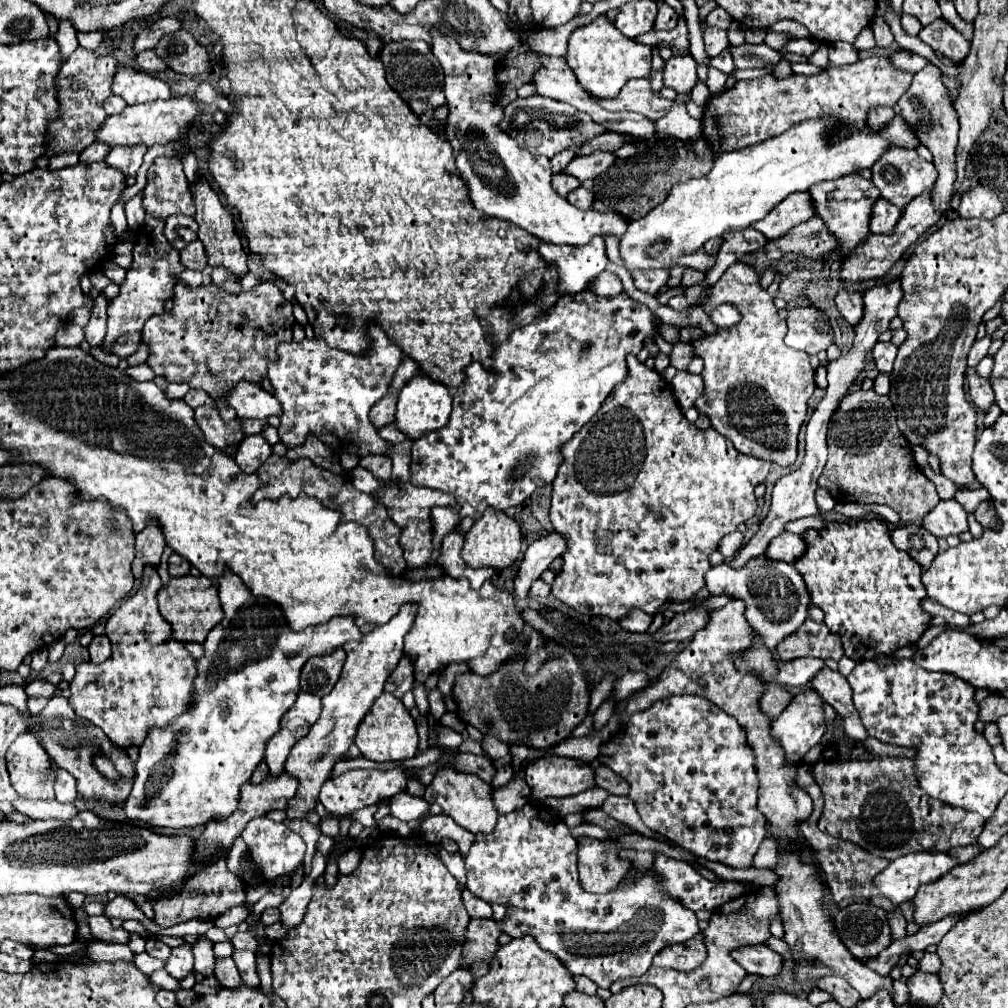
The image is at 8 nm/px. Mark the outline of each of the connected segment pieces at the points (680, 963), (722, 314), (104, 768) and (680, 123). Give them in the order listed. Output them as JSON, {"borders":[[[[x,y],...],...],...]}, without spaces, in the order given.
{"borders":[[[[696,934],[682,944],[672,944],[664,948],[662,952],[658,952],[658,956],[654,956],[652,966],[692,970],[694,966],[702,964],[704,958],[706,958],[706,946],[702,940],[702,934]]],[[[720,304],[712,312],[708,312],[708,318],[716,328],[732,328],[742,320],[742,314],[736,304]]],[[[98,752],[98,756],[94,756],[94,760],[96,760],[96,764],[98,764],[98,770],[106,776],[106,778],[110,778],[110,780],[118,780],[118,772],[114,772],[114,766]]],[[[676,98],[668,114],[658,120],[658,132],[666,132],[666,136],[674,136],[680,140],[692,140],[700,136],[702,126],[700,120],[688,116],[684,98]]]]}

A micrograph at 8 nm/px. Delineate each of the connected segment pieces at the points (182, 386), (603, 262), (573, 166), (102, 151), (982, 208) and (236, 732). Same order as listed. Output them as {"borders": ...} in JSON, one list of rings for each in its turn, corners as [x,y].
{"borders":[[[[180,382],[180,384],[168,384],[168,388],[166,388],[166,396],[170,398],[170,400],[174,400],[174,398],[184,398],[184,394],[190,390],[190,386],[186,384],[186,382]]],[[[594,236],[584,246],[560,246],[540,240],[538,254],[546,262],[546,268],[556,270],[560,294],[582,292],[592,278],[606,270],[610,262],[602,236]]],[[[594,152],[590,156],[578,156],[572,158],[572,162],[566,166],[566,174],[576,176],[578,180],[592,180],[594,176],[602,174],[606,168],[610,168],[618,158],[612,152]]],[[[94,142],[94,144],[90,144],[90,146],[88,146],[88,148],[86,148],[86,150],[80,154],[80,164],[100,162],[100,160],[104,160],[106,152],[108,152],[106,144],[98,144],[98,142]]],[[[976,186],[972,190],[968,190],[962,196],[958,214],[960,218],[994,218],[998,214],[1004,212],[1004,204],[998,200],[998,196],[984,188],[984,186]]],[[[230,568],[218,576],[218,592],[224,618],[216,624],[206,642],[204,654],[196,660],[196,678],[192,704],[166,728],[154,726],[140,746],[136,760],[134,788],[124,802],[124,812],[130,820],[144,820],[150,826],[166,826],[188,830],[206,824],[214,818],[226,818],[238,804],[240,786],[250,780],[254,768],[264,758],[264,746],[270,736],[280,730],[280,718],[296,702],[300,692],[300,670],[310,656],[342,648],[348,640],[362,640],[354,616],[336,616],[330,622],[296,632],[290,628],[282,608],[266,596],[254,596],[250,588],[238,580]]]]}

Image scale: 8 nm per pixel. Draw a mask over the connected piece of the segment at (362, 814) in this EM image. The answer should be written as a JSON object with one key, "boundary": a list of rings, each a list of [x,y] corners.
{"boundary":[[[366,806],[366,808],[362,808],[362,810],[358,810],[358,812],[354,812],[354,814],[348,814],[348,816],[334,816],[334,818],[338,818],[338,820],[344,820],[344,818],[350,818],[350,820],[358,820],[358,822],[362,822],[364,826],[374,826],[372,824],[372,816],[376,814],[376,806]]]}

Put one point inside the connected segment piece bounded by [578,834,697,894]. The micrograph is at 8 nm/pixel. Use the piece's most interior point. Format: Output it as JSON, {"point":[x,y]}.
{"point":[600,868]}

